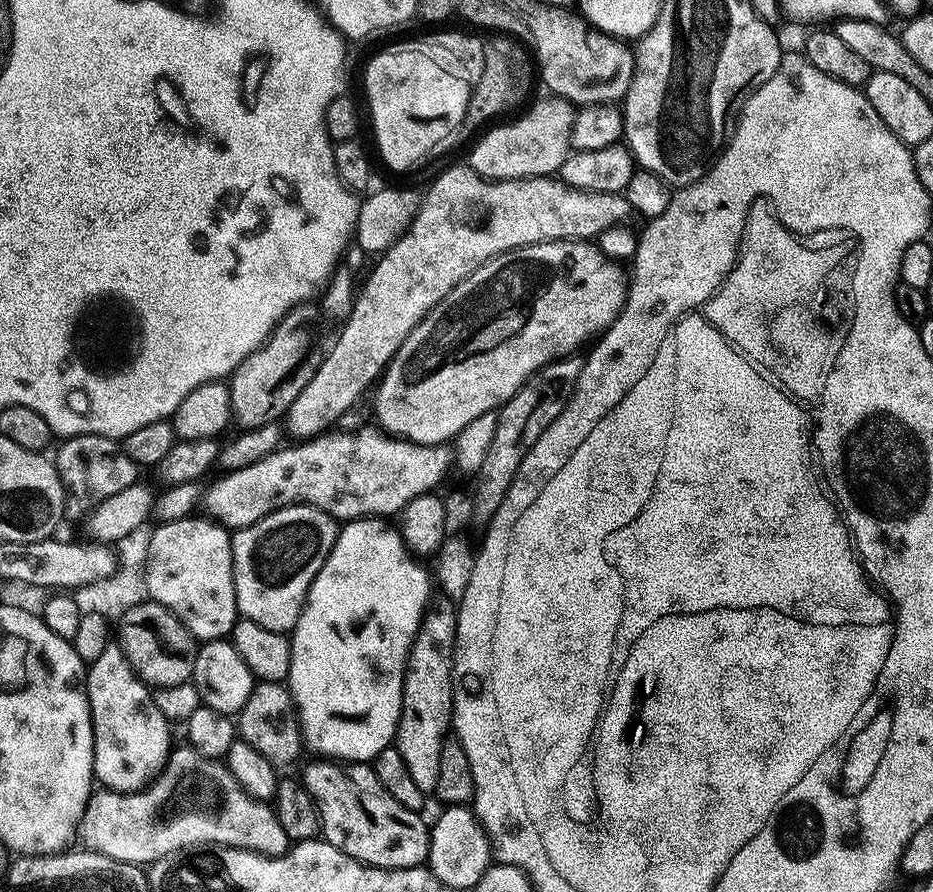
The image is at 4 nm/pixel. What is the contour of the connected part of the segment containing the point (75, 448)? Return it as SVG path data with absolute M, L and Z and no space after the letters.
M69 436L54 455L56 473L64 484L66 516L69 521L83 521L106 498L137 483L138 465L124 452L123 447L109 436Z

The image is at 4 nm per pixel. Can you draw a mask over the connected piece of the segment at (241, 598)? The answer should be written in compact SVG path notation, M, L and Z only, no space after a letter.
M291 504L250 526L235 529L231 537L237 613L266 626L266 630L291 633L310 586L334 546L337 531L337 521L313 504Z

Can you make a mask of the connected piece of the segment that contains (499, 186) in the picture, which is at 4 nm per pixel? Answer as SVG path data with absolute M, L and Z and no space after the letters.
M461 166L461 168L448 168L432 185L425 191L422 196L422 203L413 218L412 224L404 232L404 237L396 244L391 244L388 251L379 257L380 260L372 268L372 273L368 276L368 281L364 284L364 289L355 293L352 301L352 312L343 321L344 329L340 332L340 337L333 342L325 351L324 360L318 366L318 370L314 374L314 378L310 382L306 382L302 394L298 394L298 398L294 398L294 402L288 407L286 413L287 429L289 428L298 436L298 438L315 438L321 434L327 433L329 429L336 426L342 414L345 414L352 406L362 400L363 392L373 387L379 381L383 371L394 358L394 354L402 346L402 342L406 342L406 338L410 338L410 334L422 322L422 318L426 318L426 314L430 310L434 310L434 306L438 306L438 302L442 302L442 298L446 298L446 294L450 294L462 281L470 274L474 274L474 270L478 270L478 266L482 266L486 261L492 260L495 256L501 256L504 252L513 252L516 248L525 248L531 244L541 244L542 242L550 242L551 240L586 240L595 241L601 234L623 225L627 216L633 215L632 207L626 202L626 198L618 192L582 192L577 188L571 188L561 183L559 179L549 178L546 176L535 176L529 180L485 180L483 176L477 174L473 168Z

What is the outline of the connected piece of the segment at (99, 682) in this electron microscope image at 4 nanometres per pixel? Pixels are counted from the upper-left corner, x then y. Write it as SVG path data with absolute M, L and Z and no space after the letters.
M110 642L101 657L91 661L85 684L91 708L95 781L109 791L141 791L163 768L171 752L171 723L154 705L153 691L133 670L119 643Z

